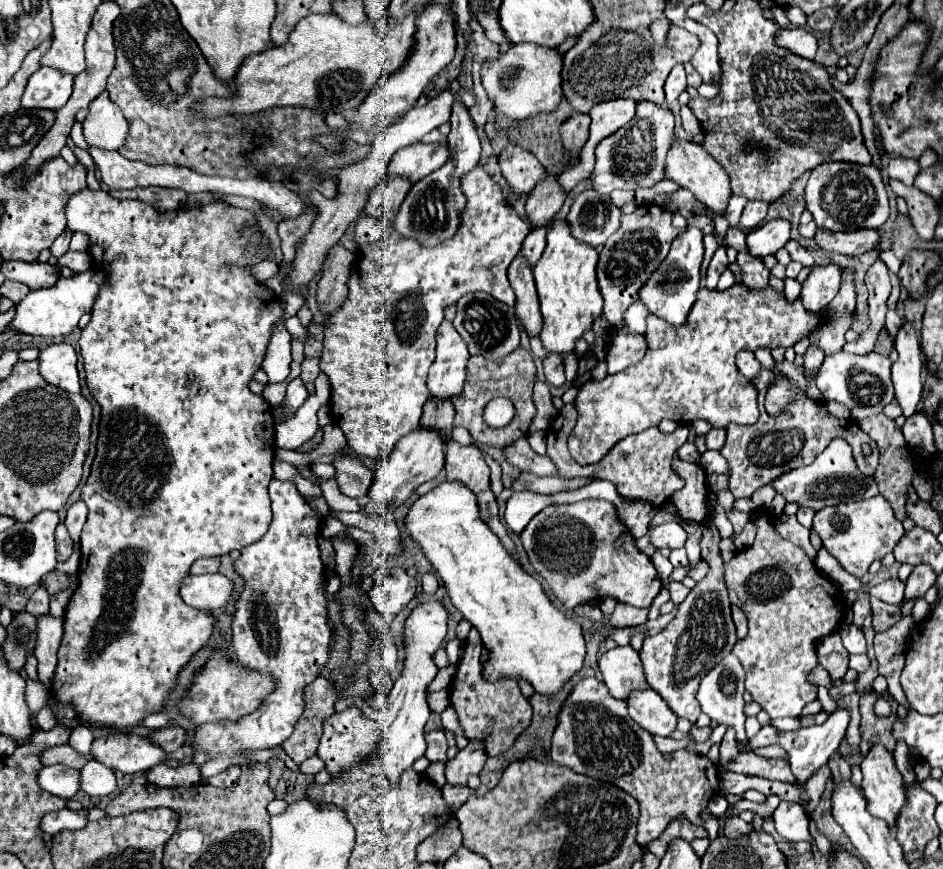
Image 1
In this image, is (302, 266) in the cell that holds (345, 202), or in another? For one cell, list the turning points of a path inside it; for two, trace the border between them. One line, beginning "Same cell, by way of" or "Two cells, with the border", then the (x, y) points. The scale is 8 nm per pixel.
Same cell, by way of (328, 229)

